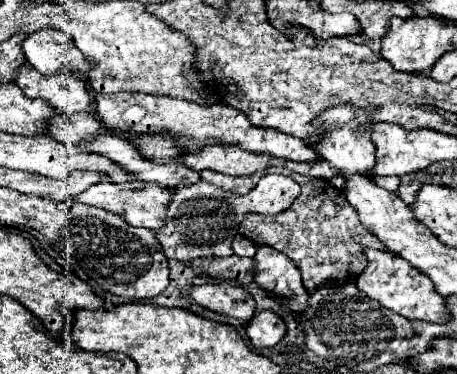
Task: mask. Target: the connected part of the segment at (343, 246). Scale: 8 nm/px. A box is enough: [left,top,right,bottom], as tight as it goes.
[238,166,384,290]

